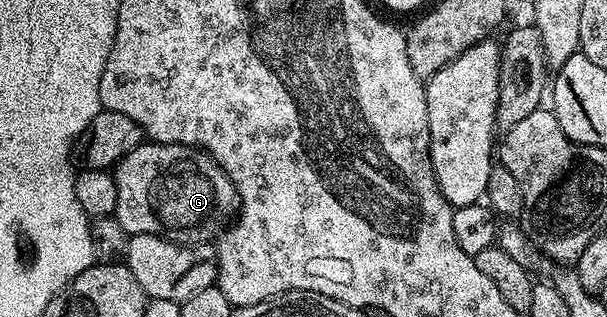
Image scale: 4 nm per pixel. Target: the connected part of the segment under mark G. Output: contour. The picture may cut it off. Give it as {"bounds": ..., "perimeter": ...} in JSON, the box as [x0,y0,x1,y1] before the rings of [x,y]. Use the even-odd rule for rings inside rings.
{"bounds":[113,141,241,246],"perimeter":[[[144,141],[114,167],[117,184],[117,208],[113,215],[125,228],[128,236],[133,234],[159,234],[180,246],[202,246],[211,244],[222,235],[229,223],[236,217],[241,205],[239,190],[229,180],[206,150],[193,146],[177,146],[173,142]]]}

